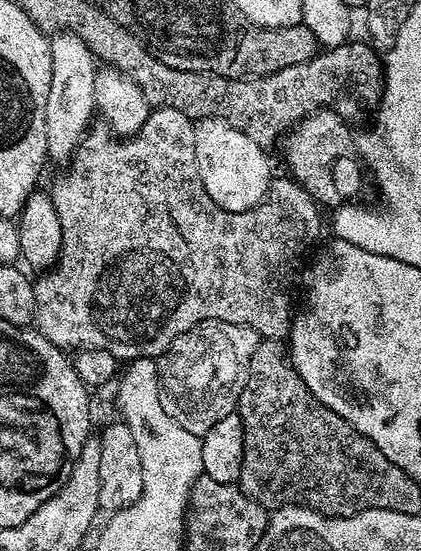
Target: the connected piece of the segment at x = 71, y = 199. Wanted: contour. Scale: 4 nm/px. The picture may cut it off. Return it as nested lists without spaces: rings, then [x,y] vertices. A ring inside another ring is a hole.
[[[166,107],[152,108],[149,119],[141,127],[139,133],[126,139],[120,139],[99,123],[88,129],[87,136],[80,143],[75,156],[71,158],[67,169],[60,179],[59,185],[50,186],[53,207],[57,207],[57,219],[61,219],[61,251],[59,259],[42,274],[40,281],[34,282],[35,315],[34,328],[49,343],[64,351],[80,349],[100,349],[109,351],[120,359],[149,357],[158,359],[163,356],[173,343],[185,331],[203,321],[224,321],[234,325],[248,325],[259,332],[263,339],[283,339],[291,332],[291,296],[295,293],[295,280],[299,277],[299,269],[307,251],[314,245],[321,233],[321,215],[318,202],[300,187],[290,176],[276,176],[268,187],[266,195],[259,204],[244,213],[230,213],[209,199],[209,191],[205,191],[205,183],[201,183],[201,175],[197,167],[197,151],[195,150],[195,125],[192,118],[181,111]]]

